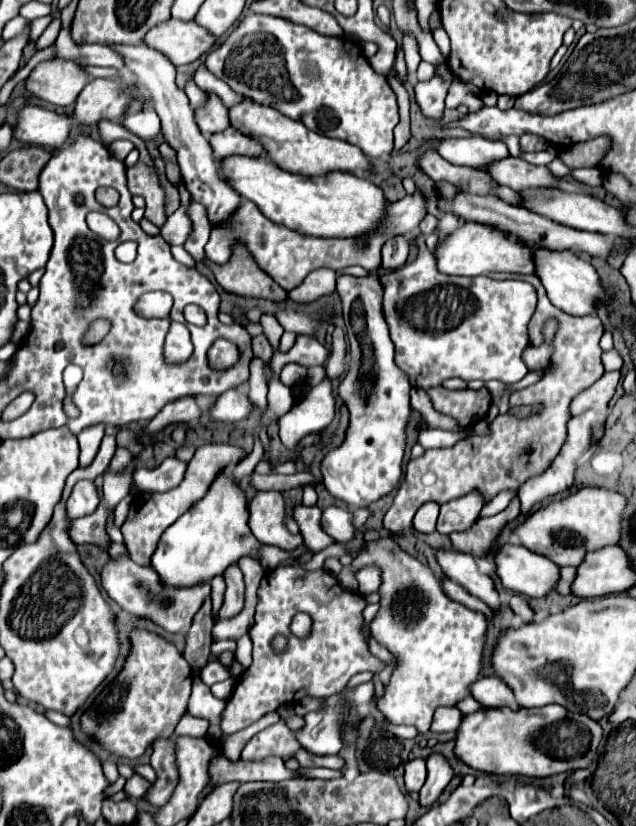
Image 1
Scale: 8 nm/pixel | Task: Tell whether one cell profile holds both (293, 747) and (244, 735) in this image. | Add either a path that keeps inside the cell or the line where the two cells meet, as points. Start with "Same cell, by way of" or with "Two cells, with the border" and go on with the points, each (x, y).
Two cells, with the border (241, 758), (245, 745), (257, 733), (271, 725), (275, 725), (280, 719)

